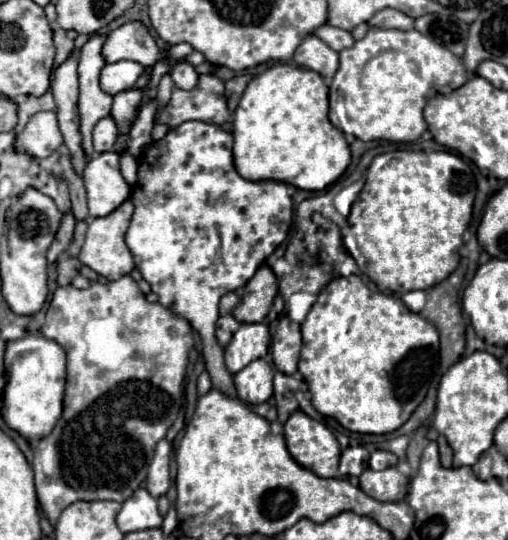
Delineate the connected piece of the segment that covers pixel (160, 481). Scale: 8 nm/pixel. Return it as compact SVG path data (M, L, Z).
M162 439L156 445L156 453L154 453L154 459L148 469L146 489L156 499L160 495L166 495L170 489L170 453L172 453L170 443L166 439Z

